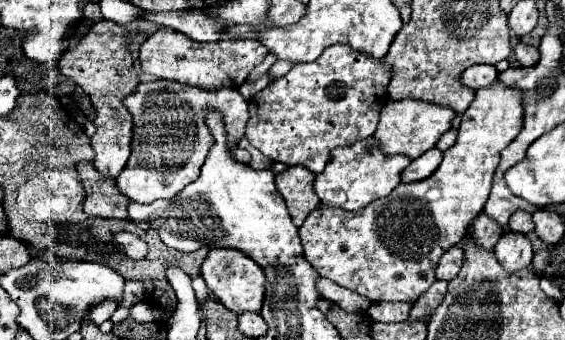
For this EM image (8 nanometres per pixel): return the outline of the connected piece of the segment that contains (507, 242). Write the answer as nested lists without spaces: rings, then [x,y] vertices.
[[[505,233],[495,245],[495,257],[507,269],[507,273],[517,273],[519,269],[529,269],[533,261],[533,249],[525,235]]]

